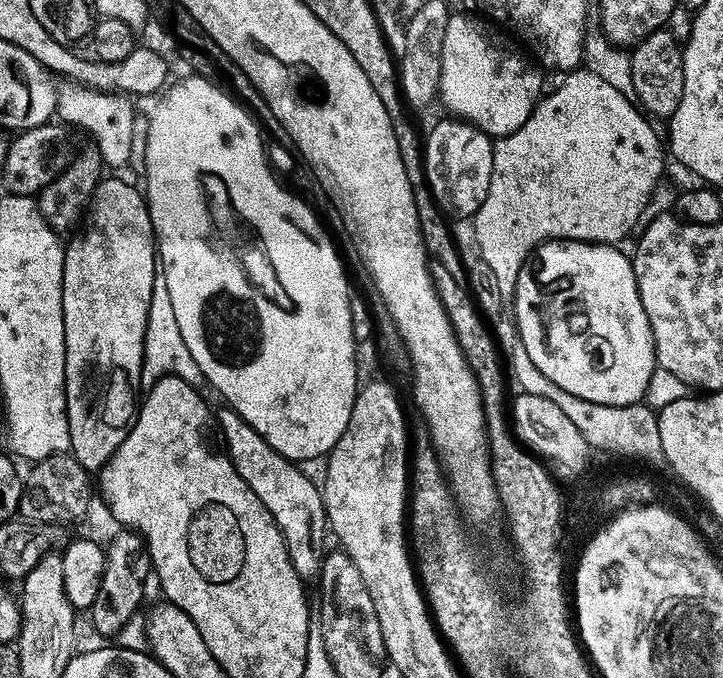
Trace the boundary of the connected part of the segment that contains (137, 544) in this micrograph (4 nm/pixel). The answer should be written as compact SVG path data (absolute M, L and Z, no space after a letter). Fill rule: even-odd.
M122 530L107 549L105 574L101 580L99 594L90 610L92 624L102 636L115 637L129 621L137 617L144 602L148 578L153 566L151 557L145 556L146 545L142 536L131 530Z

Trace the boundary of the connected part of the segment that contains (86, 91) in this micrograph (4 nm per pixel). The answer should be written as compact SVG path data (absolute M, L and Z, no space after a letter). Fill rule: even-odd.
M67 78L56 82L57 119L65 125L78 126L88 130L98 145L101 161L108 167L124 168L134 154L134 144L138 142L136 134L137 109L129 97L119 93L94 91Z

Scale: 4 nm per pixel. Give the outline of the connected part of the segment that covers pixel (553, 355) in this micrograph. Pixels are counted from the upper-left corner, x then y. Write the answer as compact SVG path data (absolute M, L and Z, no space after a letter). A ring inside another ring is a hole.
M549 240L547 244L540 245L525 264L518 278L514 301L516 329L520 331L520 337L526 346L526 354L530 354L534 366L538 366L538 370L542 370L542 374L546 374L546 378L550 378L554 386L562 386L566 394L574 394L574 398L582 398L598 406L630 406L641 403L647 397L650 378L654 378L658 367L654 334L650 326L650 318L646 314L646 306L642 306L642 294L638 290L632 260L624 257L620 251L619 247L606 244L579 244L576 240Z

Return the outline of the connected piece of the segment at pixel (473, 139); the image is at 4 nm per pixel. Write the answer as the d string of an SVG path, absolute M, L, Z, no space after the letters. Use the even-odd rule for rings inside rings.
M459 118L447 119L426 136L424 170L428 173L432 196L449 217L475 218L486 202L486 194L490 194L496 146L493 137L481 128L466 124Z

